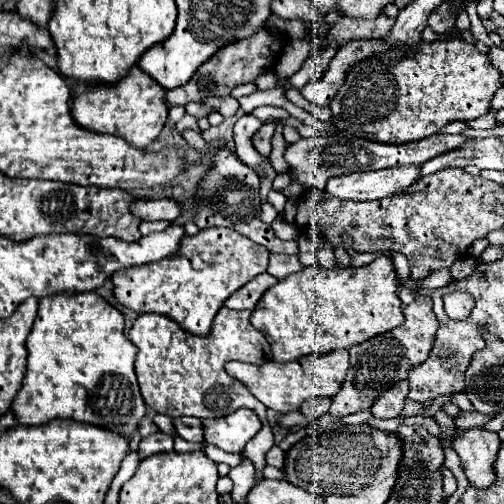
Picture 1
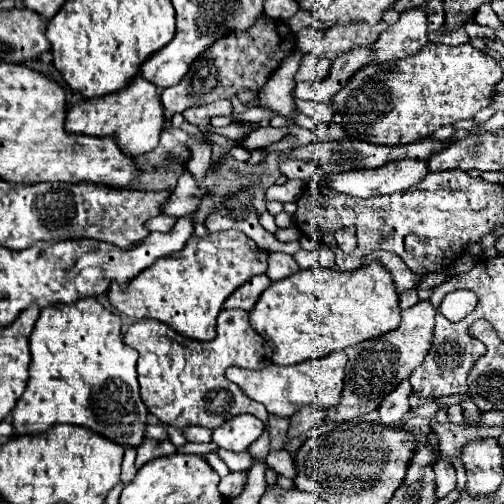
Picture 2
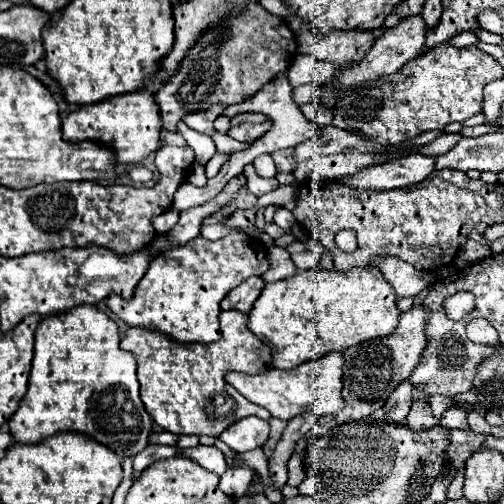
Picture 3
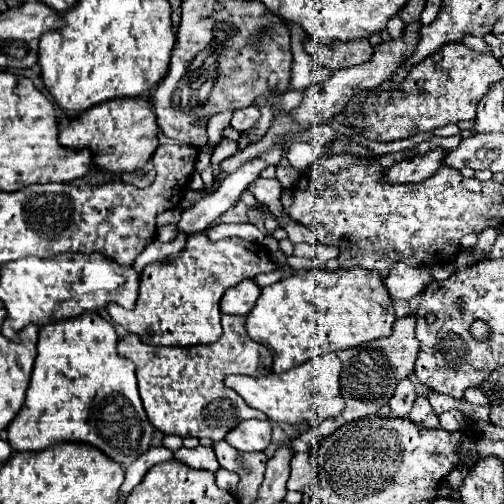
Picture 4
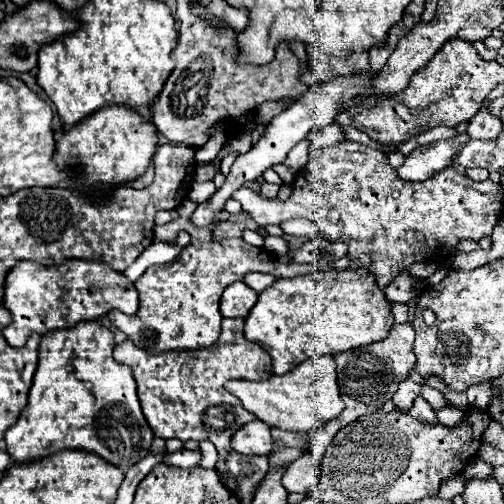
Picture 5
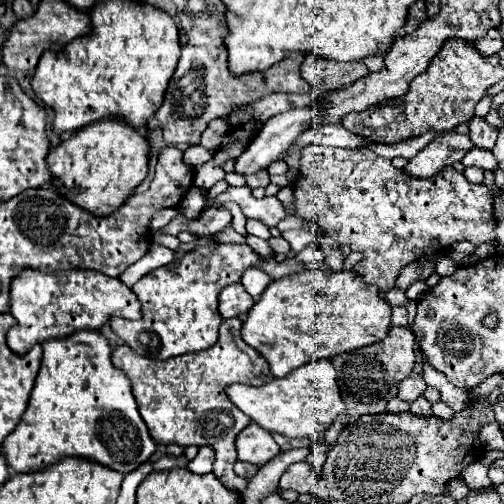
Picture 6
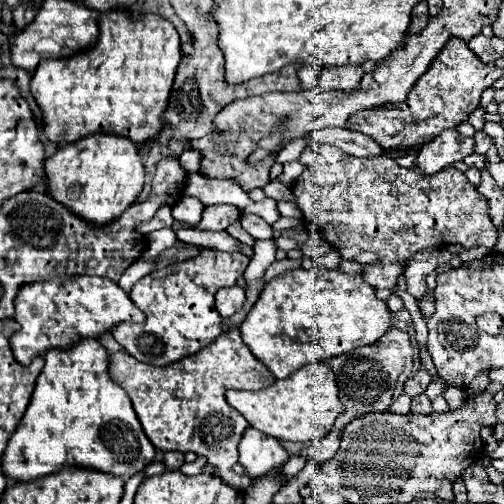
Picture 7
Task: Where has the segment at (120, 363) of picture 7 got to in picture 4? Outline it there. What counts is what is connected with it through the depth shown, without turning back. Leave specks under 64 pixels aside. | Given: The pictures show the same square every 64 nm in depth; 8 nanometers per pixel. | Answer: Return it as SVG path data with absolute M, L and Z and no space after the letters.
M222 314L224 334L218 342L208 346L152 346L142 342L136 334L128 334L118 342L118 352L136 364L142 404L154 428L182 438L196 436L218 442L242 420L266 420L262 412L244 404L232 388L224 386L224 378L228 374L264 376L272 370L270 350L248 336L244 330L244 320L246 316Z

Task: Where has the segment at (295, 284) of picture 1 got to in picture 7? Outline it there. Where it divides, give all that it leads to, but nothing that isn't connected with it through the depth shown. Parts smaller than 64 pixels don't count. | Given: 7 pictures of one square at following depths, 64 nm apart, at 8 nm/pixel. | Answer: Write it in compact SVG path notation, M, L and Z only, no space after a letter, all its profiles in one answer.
M312 268L312 270L290 270L284 276L270 280L264 290L260 292L258 302L248 312L246 320L240 326L242 340L252 350L252 354L266 364L268 370L276 378L288 378L302 366L324 362L332 356L350 352L360 346L376 344L392 324L392 312L388 310L384 300L378 300L376 290L370 284L364 284L360 274L346 274L340 270L326 270L326 268Z

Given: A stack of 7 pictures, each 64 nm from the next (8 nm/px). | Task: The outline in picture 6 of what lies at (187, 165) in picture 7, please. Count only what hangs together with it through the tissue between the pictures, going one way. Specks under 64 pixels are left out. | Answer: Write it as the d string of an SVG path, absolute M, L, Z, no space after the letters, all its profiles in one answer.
M190 146L186 152L184 152L184 162L190 164L190 166L200 166L204 162L208 162L212 158L212 152L206 150L204 146Z

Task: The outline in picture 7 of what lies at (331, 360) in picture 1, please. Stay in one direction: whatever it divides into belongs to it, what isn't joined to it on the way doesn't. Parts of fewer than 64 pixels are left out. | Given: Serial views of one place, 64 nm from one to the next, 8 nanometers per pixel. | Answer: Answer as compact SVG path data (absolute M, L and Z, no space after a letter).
M320 362L320 370L312 370L308 366L296 370L292 376L284 380L276 380L272 386L262 390L228 390L226 400L232 408L236 408L252 428L292 442L308 442L320 440L332 430L334 420L344 410L344 404L338 398L338 386L334 380L334 372L328 364Z

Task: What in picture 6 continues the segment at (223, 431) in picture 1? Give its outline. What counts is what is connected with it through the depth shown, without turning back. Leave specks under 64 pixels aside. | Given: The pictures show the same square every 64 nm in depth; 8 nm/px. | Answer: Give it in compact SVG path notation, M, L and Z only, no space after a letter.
M256 422L246 426L236 436L236 450L238 450L238 460L252 462L252 464L258 464L258 466L266 464L272 456L276 456L280 452L272 434L266 432Z

